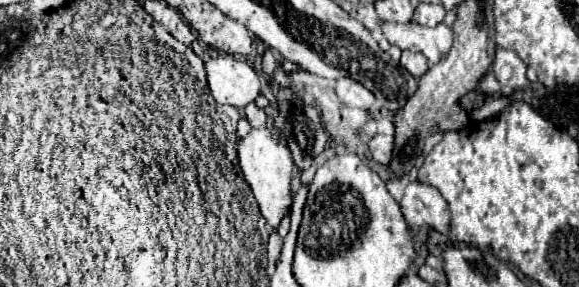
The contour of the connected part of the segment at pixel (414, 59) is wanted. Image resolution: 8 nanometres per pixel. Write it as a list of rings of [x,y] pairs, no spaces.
[[[403,51],[401,55],[401,65],[413,75],[413,77],[421,77],[429,65],[427,65],[427,59],[421,55],[421,53],[413,53],[413,51]]]

